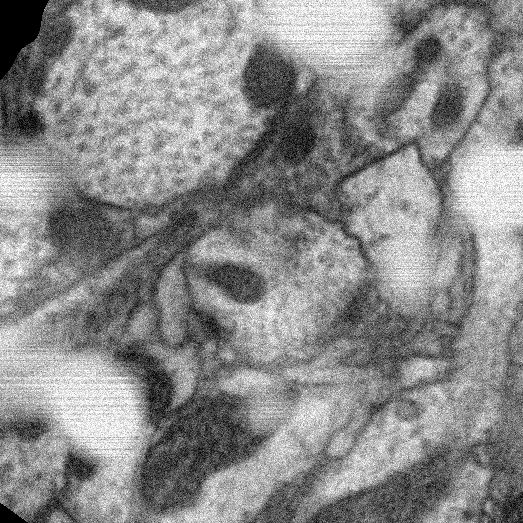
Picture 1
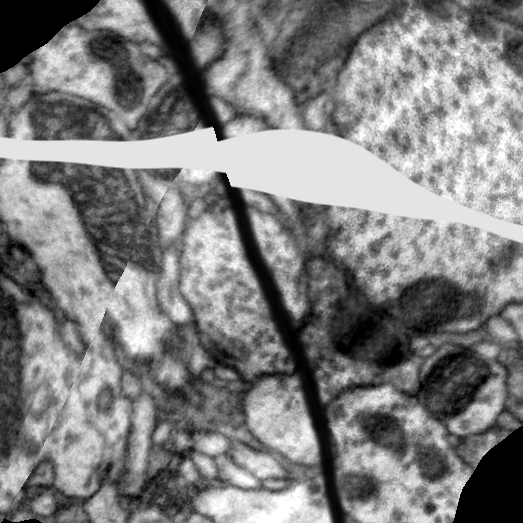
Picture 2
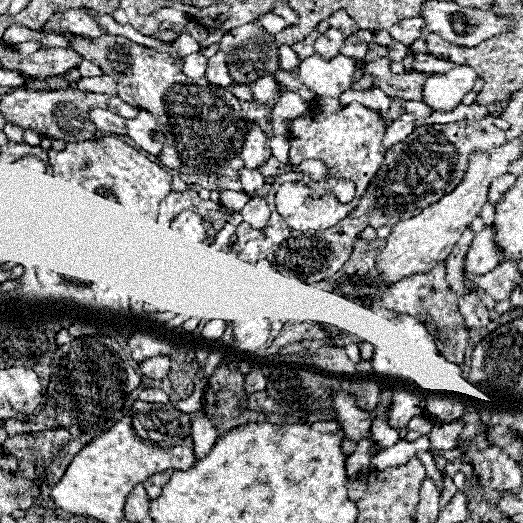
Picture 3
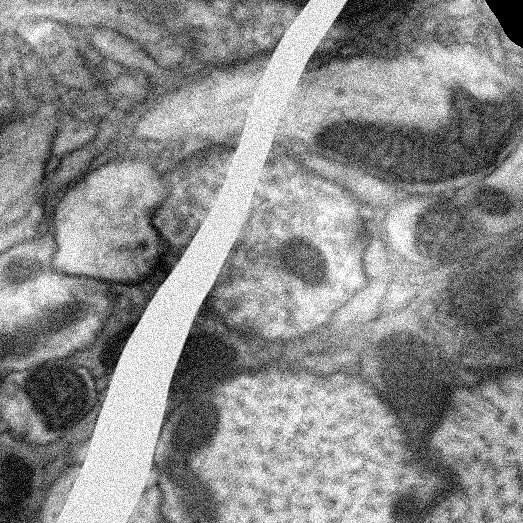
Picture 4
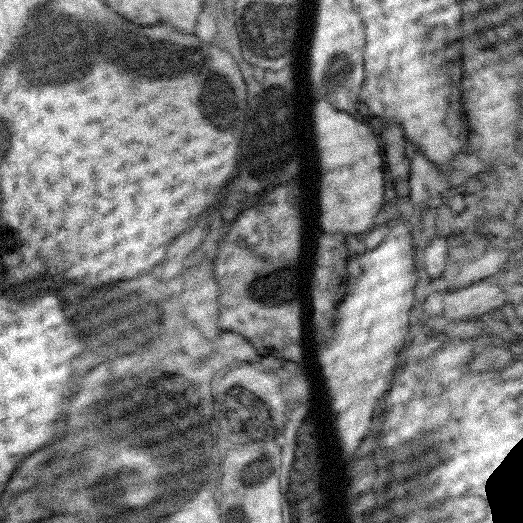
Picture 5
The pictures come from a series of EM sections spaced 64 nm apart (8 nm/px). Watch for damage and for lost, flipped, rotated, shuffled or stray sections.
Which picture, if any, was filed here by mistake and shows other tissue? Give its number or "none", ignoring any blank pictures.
3

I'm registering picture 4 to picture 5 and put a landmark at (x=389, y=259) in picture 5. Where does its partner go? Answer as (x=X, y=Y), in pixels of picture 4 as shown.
(x=157, y=123)

